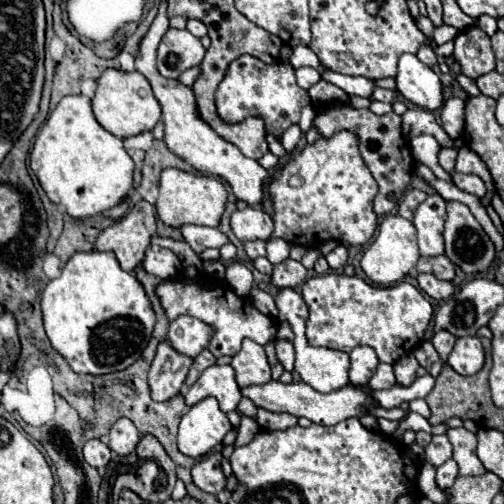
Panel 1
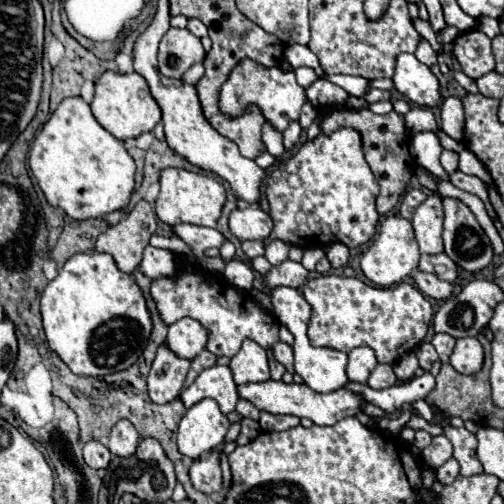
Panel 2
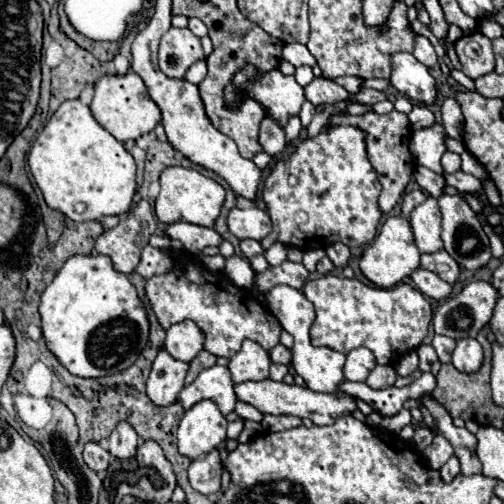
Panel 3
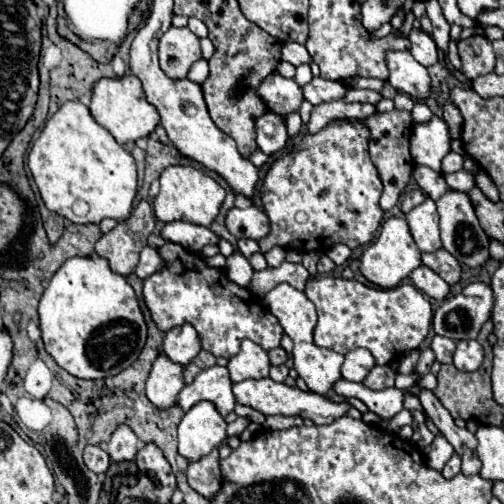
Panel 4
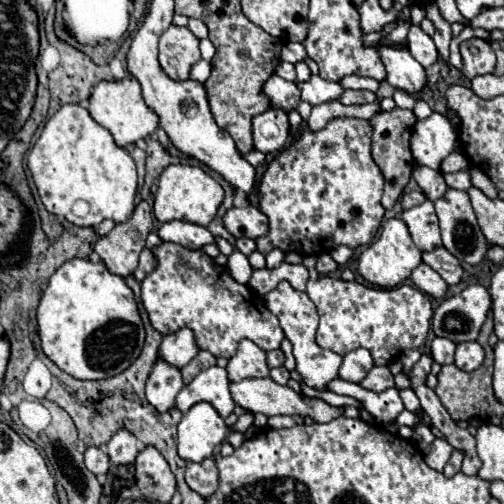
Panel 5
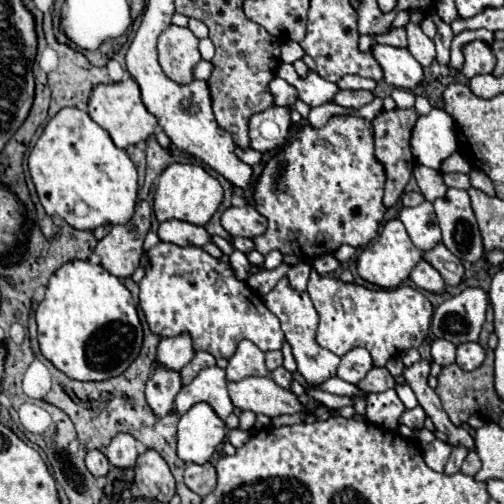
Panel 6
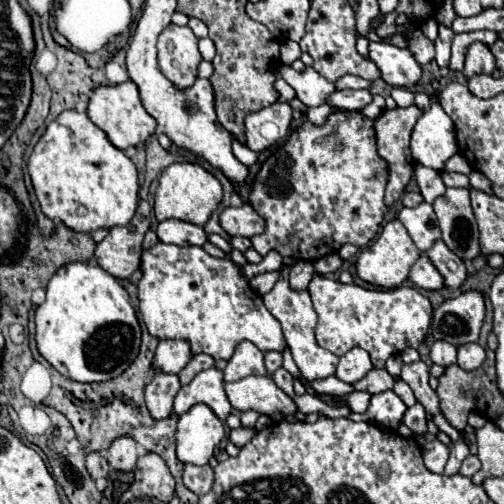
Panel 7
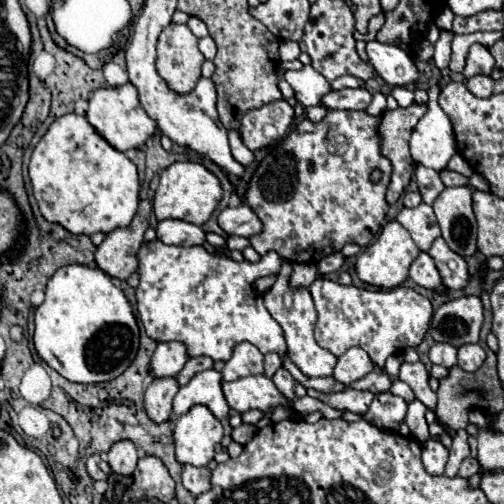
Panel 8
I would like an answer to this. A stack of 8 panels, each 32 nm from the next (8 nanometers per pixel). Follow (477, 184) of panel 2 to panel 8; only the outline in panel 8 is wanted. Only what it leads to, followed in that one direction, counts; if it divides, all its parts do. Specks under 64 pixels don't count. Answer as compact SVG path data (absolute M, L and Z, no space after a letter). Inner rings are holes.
M442 170L440 178L444 182L444 186L468 186L468 178L460 176L458 172L450 172L450 170Z

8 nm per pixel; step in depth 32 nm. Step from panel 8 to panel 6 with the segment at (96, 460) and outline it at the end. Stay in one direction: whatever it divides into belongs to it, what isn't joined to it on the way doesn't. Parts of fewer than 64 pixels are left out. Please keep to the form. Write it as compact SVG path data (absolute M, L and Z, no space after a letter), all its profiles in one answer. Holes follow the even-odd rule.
M88 450L86 452L86 468L98 478L98 476L106 476L108 474L108 458L100 452L100 450Z

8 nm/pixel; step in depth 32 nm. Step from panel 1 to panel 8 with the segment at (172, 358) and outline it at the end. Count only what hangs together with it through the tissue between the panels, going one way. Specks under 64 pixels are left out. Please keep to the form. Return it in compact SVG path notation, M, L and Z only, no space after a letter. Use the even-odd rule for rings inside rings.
M174 376L154 378L144 392L144 406L154 422L172 418L172 398L178 392L178 380Z

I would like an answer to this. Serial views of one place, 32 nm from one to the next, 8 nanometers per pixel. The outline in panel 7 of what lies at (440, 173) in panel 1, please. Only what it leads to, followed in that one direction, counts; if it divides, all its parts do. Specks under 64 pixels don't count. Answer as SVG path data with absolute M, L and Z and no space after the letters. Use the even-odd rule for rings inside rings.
M432 100L432 108L416 122L410 148L418 164L434 170L442 170L444 162L456 152L454 124L436 100Z

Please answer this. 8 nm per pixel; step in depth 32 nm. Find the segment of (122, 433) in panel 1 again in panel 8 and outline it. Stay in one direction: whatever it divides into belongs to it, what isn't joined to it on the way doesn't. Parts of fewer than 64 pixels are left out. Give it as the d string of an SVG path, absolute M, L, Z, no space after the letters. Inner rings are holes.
M118 440L104 454L104 458L110 464L112 472L130 476L136 468L136 462L138 462L138 448L132 444L132 440Z

